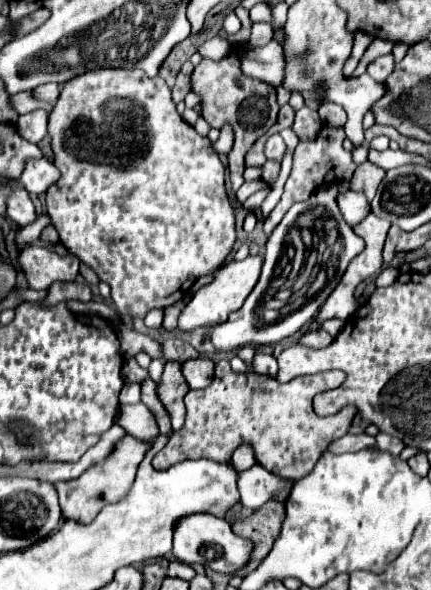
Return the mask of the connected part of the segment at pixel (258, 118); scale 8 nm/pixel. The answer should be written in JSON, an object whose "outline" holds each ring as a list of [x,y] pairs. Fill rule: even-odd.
{"outline":[[[229,53],[221,61],[203,59],[191,75],[191,87],[193,93],[201,97],[201,115],[211,127],[215,129],[221,129],[223,125],[233,127],[235,143],[233,149],[229,151],[229,179],[231,179],[231,189],[237,191],[243,185],[245,153],[277,121],[279,105],[275,101],[275,87],[243,75],[239,69],[237,53]]]}

